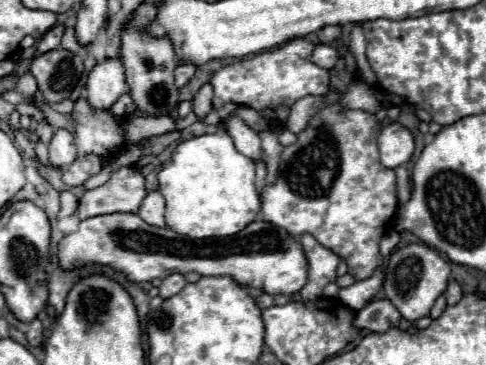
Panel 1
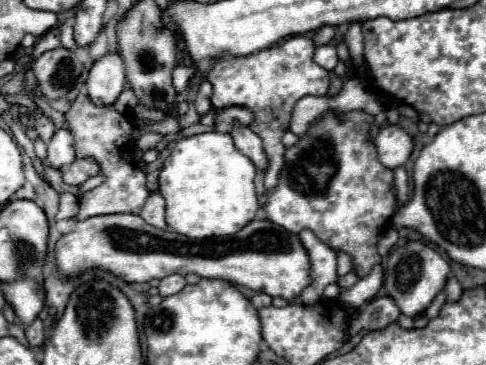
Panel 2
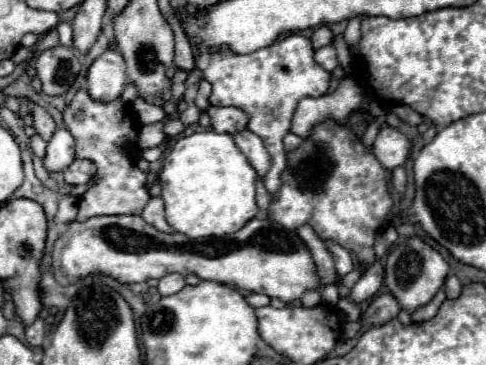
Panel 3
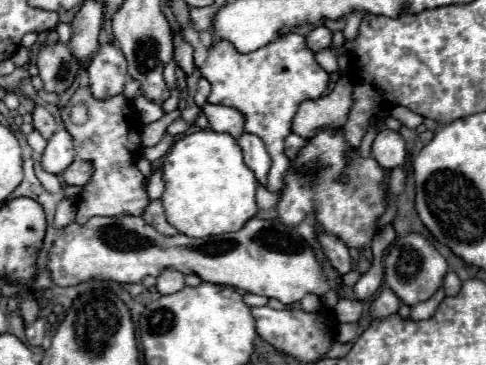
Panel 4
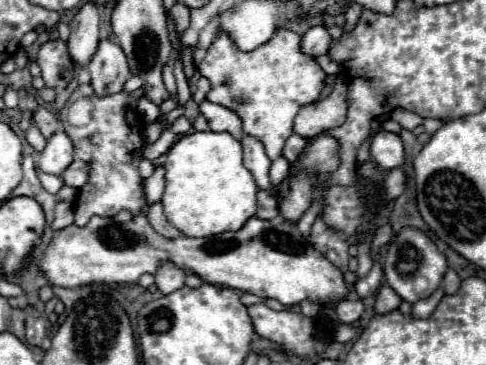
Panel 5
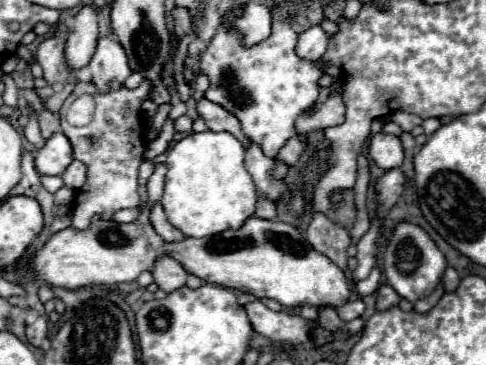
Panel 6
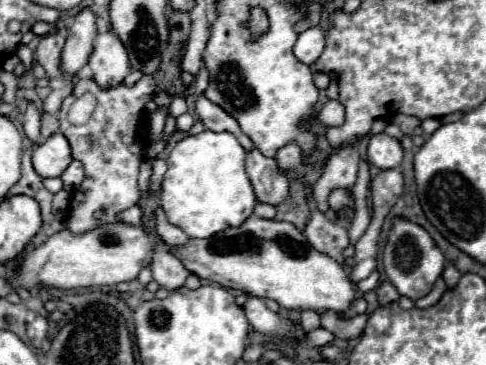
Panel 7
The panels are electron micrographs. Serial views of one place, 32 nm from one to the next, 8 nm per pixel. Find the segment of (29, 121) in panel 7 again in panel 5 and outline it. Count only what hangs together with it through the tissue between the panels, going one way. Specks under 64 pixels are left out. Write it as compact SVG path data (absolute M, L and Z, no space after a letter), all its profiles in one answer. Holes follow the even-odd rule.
M32 124L32 128L26 132L26 140L28 140L28 144L36 150L36 152L42 152L44 150L44 146L46 146L46 138L38 132L38 128Z

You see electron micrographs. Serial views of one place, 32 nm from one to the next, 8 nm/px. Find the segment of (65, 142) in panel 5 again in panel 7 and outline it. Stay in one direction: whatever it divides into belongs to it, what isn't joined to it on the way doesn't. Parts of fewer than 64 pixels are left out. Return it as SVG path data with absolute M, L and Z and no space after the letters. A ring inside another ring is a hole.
M56 132L50 138L46 138L32 152L34 170L42 178L60 176L70 166L70 162L72 162L72 150L70 150L70 144L62 132Z

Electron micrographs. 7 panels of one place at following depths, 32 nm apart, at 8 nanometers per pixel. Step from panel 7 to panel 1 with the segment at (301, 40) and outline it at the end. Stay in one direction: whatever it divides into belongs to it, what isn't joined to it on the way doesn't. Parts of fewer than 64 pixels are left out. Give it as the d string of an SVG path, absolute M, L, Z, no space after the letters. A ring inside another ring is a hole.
M324 26L320 30L320 42L322 44L332 44L340 38L340 34L342 34L342 26Z

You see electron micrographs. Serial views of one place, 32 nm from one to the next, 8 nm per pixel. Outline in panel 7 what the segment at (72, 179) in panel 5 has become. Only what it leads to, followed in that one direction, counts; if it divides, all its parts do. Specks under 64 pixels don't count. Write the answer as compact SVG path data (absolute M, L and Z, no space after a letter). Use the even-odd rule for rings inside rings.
M72 160L72 164L64 170L64 174L60 178L62 178L66 190L76 190L76 188L80 188L80 184L84 180L84 166L78 160Z

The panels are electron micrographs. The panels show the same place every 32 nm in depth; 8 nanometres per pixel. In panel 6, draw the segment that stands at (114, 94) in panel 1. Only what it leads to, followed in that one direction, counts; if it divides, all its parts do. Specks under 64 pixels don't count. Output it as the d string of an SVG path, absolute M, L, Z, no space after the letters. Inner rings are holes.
M114 36L98 38L98 46L88 68L92 70L92 84L102 94L122 88L124 80L132 74L126 52Z

